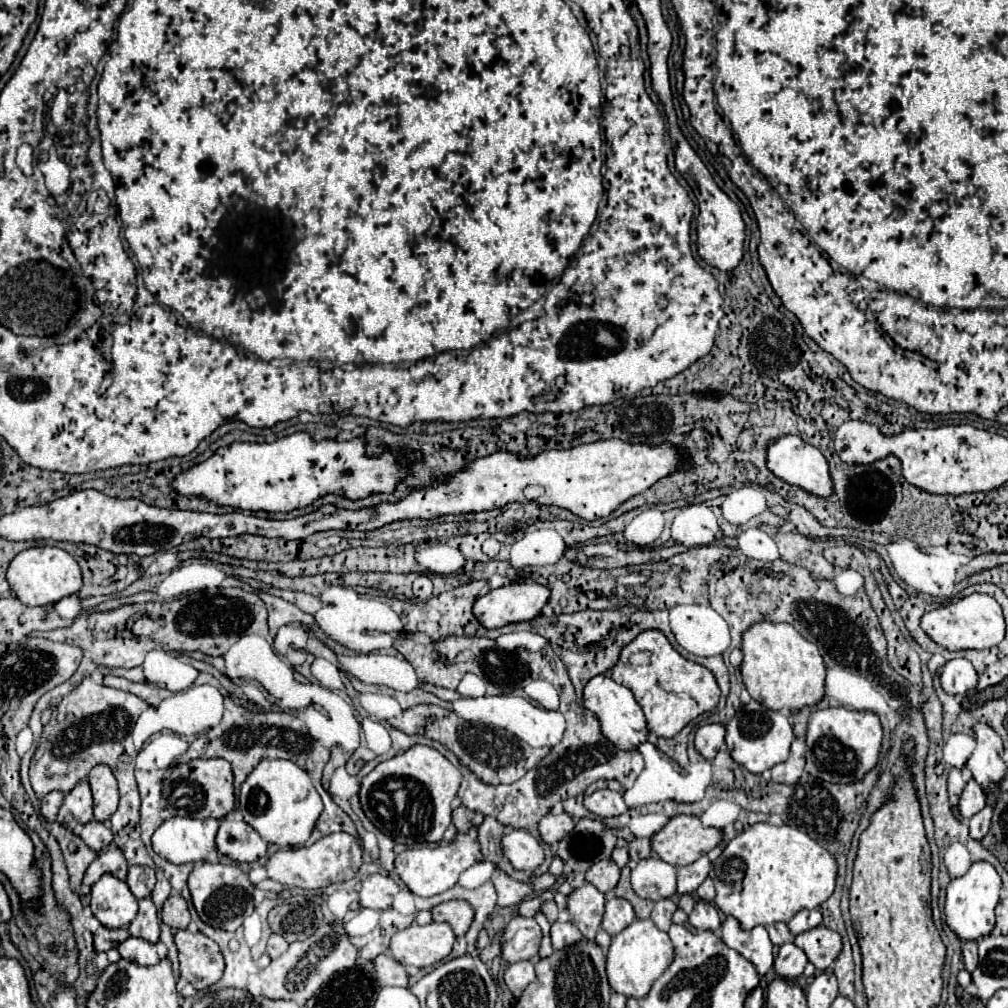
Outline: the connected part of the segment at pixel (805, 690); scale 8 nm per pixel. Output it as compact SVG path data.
M757 622L743 632L743 662L741 676L753 700L769 710L789 708L791 712L803 706L813 706L823 698L825 664L815 644L807 642L791 624Z

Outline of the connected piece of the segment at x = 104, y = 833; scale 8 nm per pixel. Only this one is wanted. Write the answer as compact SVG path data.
M97 820L87 822L87 824L83 826L83 830L81 830L79 836L81 836L81 840L83 840L89 848L93 848L95 852L101 852L101 850L113 840L111 830L109 830L105 824L97 822Z

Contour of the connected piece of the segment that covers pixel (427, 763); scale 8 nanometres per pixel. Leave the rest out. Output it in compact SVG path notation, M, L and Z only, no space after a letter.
M415 744L393 758L379 762L361 782L359 802L365 816L383 834L399 844L415 846L439 842L451 824L451 802L461 784L459 770L437 750Z

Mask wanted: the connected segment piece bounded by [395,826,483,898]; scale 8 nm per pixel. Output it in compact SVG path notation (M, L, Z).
M473 826L465 834L455 832L455 836L449 844L426 844L413 847L411 850L405 850L403 854L399 854L395 858L395 868L397 868L399 878L407 884L407 888L413 894L427 898L427 896L435 896L435 894L441 894L441 892L453 888L457 884L459 876L469 866L473 866L481 860L483 860L483 854L481 854L479 842L477 842L477 828Z

